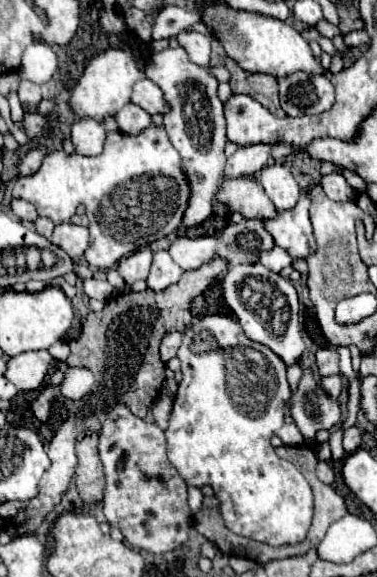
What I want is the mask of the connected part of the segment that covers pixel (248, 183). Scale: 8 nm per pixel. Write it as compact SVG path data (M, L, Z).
M235 177L225 179L215 195L217 201L231 207L231 211L241 213L245 219L269 219L269 215L277 215L275 205L265 195L263 187L251 177Z

